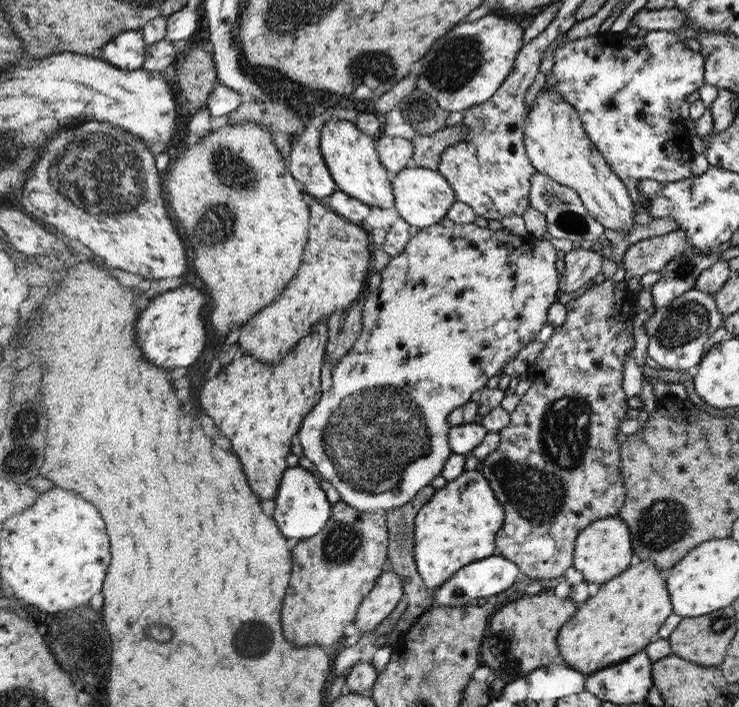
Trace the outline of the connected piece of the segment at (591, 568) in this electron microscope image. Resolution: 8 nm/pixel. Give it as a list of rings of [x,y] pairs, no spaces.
[[[618,516],[596,520],[582,531],[577,538],[576,554],[573,555],[573,568],[580,572],[583,581],[600,585],[622,575],[632,562],[633,538],[626,522]]]

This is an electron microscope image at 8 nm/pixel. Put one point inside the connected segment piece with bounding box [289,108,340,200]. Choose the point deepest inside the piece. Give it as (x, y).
(306, 161)

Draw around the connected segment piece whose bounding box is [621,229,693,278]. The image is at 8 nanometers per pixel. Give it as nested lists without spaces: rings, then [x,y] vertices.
[[[683,230],[635,242],[627,247],[622,266],[628,278],[658,272],[664,265],[672,265],[693,248]]]

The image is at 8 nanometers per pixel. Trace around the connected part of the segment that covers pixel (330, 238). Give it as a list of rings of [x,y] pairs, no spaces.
[[[312,203],[310,208],[310,240],[300,270],[281,296],[248,320],[238,336],[243,354],[268,364],[281,362],[315,324],[330,318],[334,310],[350,306],[360,296],[370,268],[372,254],[368,248],[368,234],[322,204]]]

